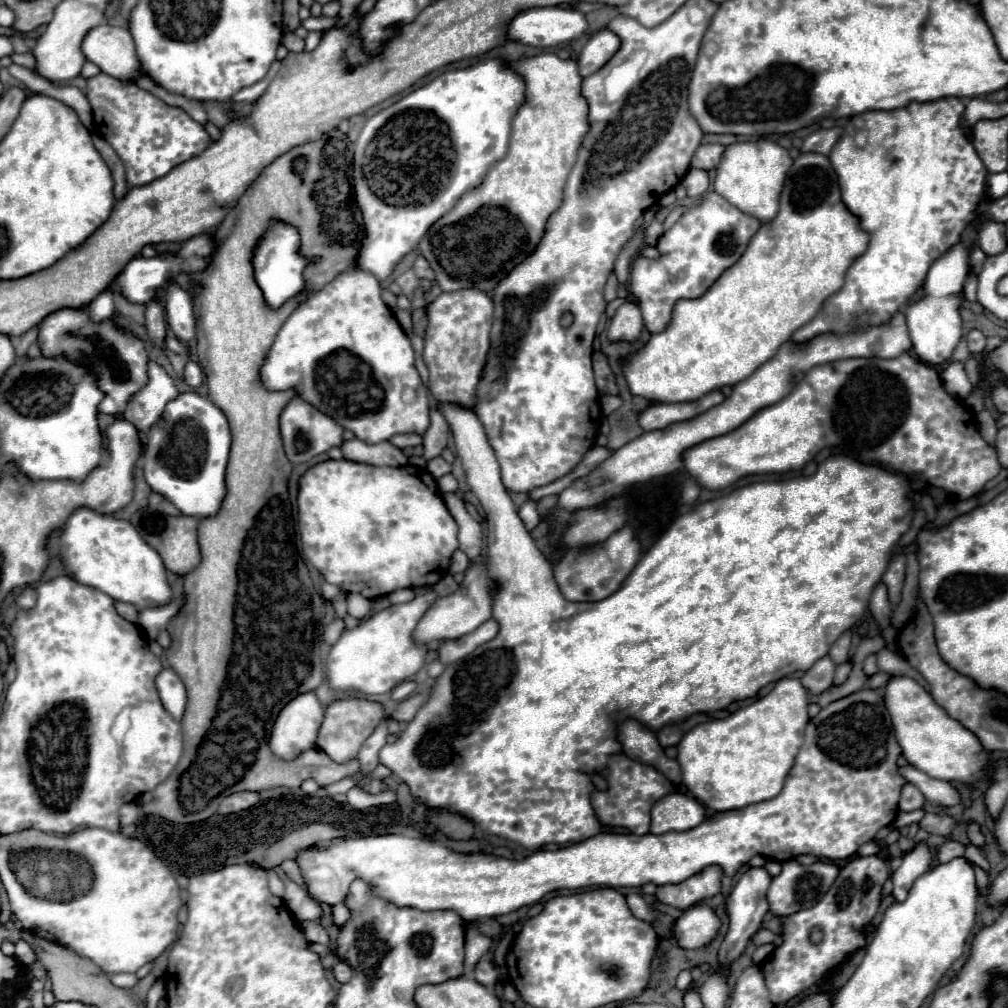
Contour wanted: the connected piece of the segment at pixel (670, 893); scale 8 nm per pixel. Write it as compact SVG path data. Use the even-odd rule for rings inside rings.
M703 868L703 872L697 872L695 876L679 882L679 884L659 886L655 896L659 902L663 902L667 906L687 910L695 902L719 894L721 880L723 880L723 872L719 872L719 868Z

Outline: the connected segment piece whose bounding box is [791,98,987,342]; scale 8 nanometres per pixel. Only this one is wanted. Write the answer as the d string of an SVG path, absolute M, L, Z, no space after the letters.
M941 98L927 104L911 102L891 112L863 112L845 124L829 160L837 172L845 206L859 216L861 228L871 234L871 240L867 252L847 270L843 288L827 298L819 314L799 328L791 340L807 342L821 332L847 332L853 328L855 320L865 324L887 322L921 286L929 266L947 248L959 242L963 228L975 218L975 206L983 196L987 176L971 140L965 136L963 128L959 128L963 108L959 98Z

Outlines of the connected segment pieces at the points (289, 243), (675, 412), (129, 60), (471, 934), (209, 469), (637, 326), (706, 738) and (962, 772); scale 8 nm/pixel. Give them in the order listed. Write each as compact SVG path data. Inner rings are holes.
M271 222L271 228L261 238L253 252L253 268L255 280L263 290L265 302L273 308L281 306L291 296L297 296L303 290L303 268L307 266L307 258L299 254L299 234L295 228L283 222Z
M719 390L719 392L711 392L711 396L703 396L703 400L695 400L695 404L653 404L641 414L639 424L647 432L659 430L659 428L665 428L673 422L691 420L691 418L703 414L705 410L721 404L723 400L725 400L725 396Z
M101 24L83 40L83 54L89 62L97 64L101 72L123 80L123 84L137 84L141 76L147 76L139 68L139 58L135 56L135 44L127 28Z
M467 928L467 944L465 944L465 968L467 972L473 970L477 960L489 950L491 940L483 936L483 932L475 932L475 928Z
M183 392L167 402L161 420L147 432L141 468L149 488L165 496L183 516L215 516L225 498L225 468L231 432L225 414L197 392Z
M625 302L617 310L617 314L611 318L607 338L609 338L609 342L619 342L619 340L635 342L635 340L639 340L641 330L643 330L643 318L641 318L639 306Z
M783 678L767 696L731 716L697 724L677 746L683 784L705 808L717 812L775 798L803 744L803 730L809 722L807 704L805 686L797 678Z
M891 676L883 688L883 700L891 714L895 738L899 740L903 756L911 766L947 782L971 784L985 776L989 754L983 750L975 734L963 728L957 720L949 718L949 714L935 704L931 694L927 694L913 678Z

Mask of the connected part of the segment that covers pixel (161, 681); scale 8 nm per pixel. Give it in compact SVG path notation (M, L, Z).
M163 668L157 678L155 678L155 686L161 698L163 708L175 718L181 720L183 712L185 712L185 704L187 704L187 696L185 696L185 686L179 680L179 676L171 670L171 668Z

